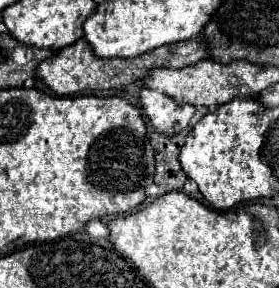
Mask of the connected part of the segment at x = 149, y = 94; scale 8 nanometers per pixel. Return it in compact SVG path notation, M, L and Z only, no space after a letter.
M144 87L140 91L140 103L156 131L164 133L166 137L178 135L188 127L190 117L194 115L192 105L180 105L176 99L172 99L166 93L154 91Z

